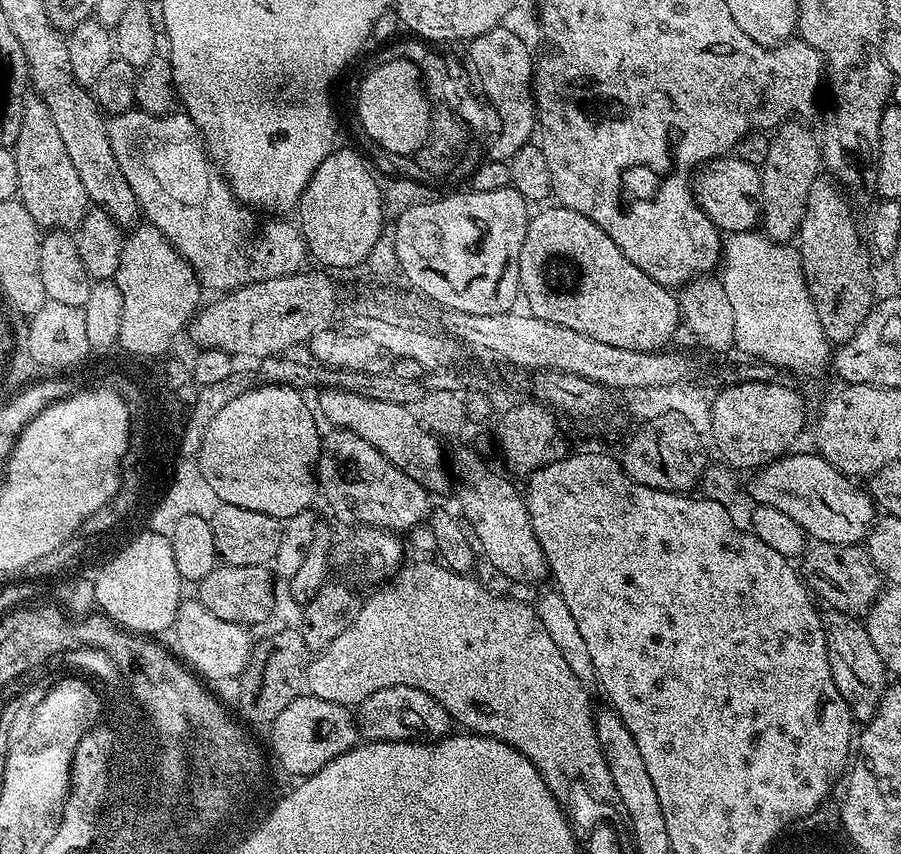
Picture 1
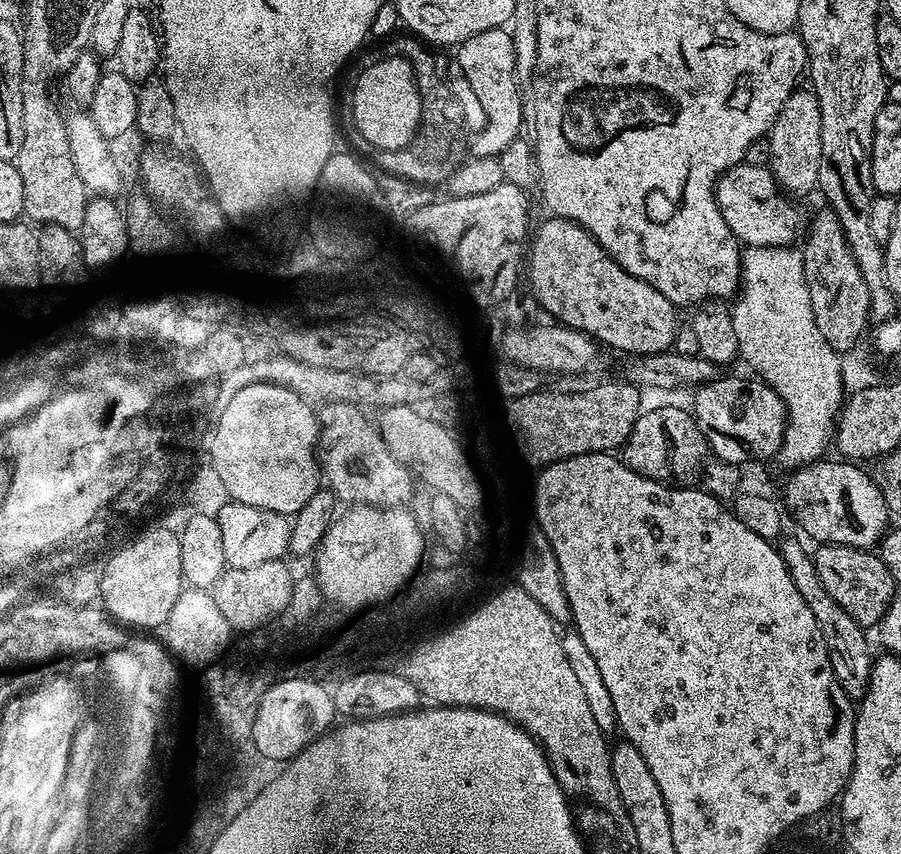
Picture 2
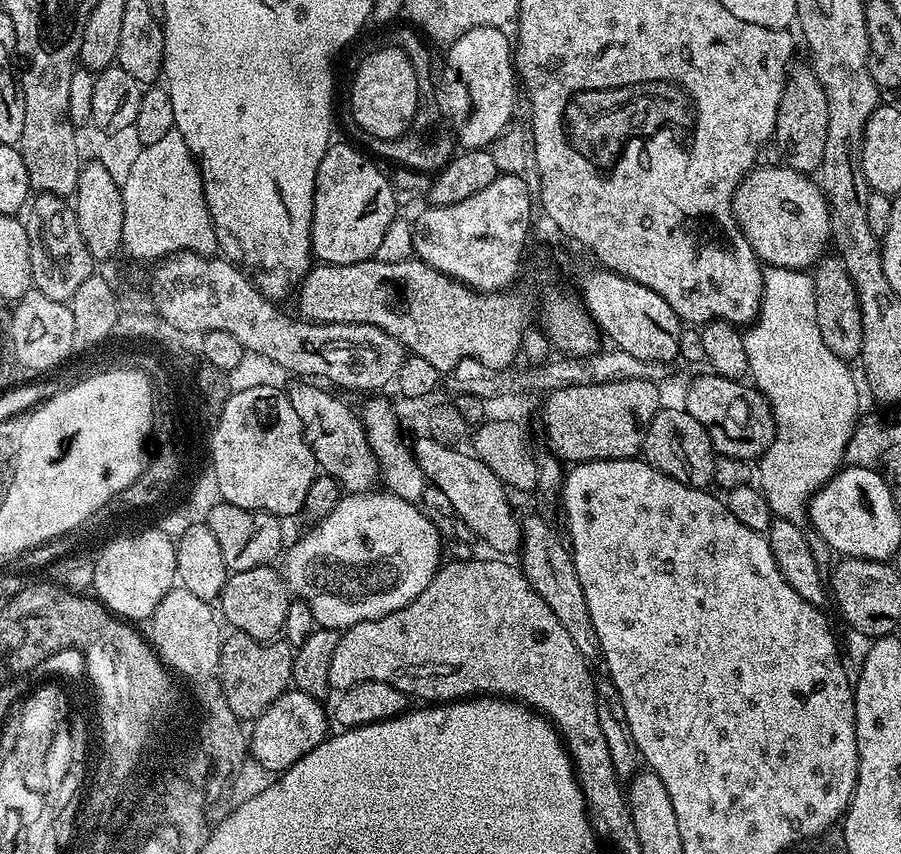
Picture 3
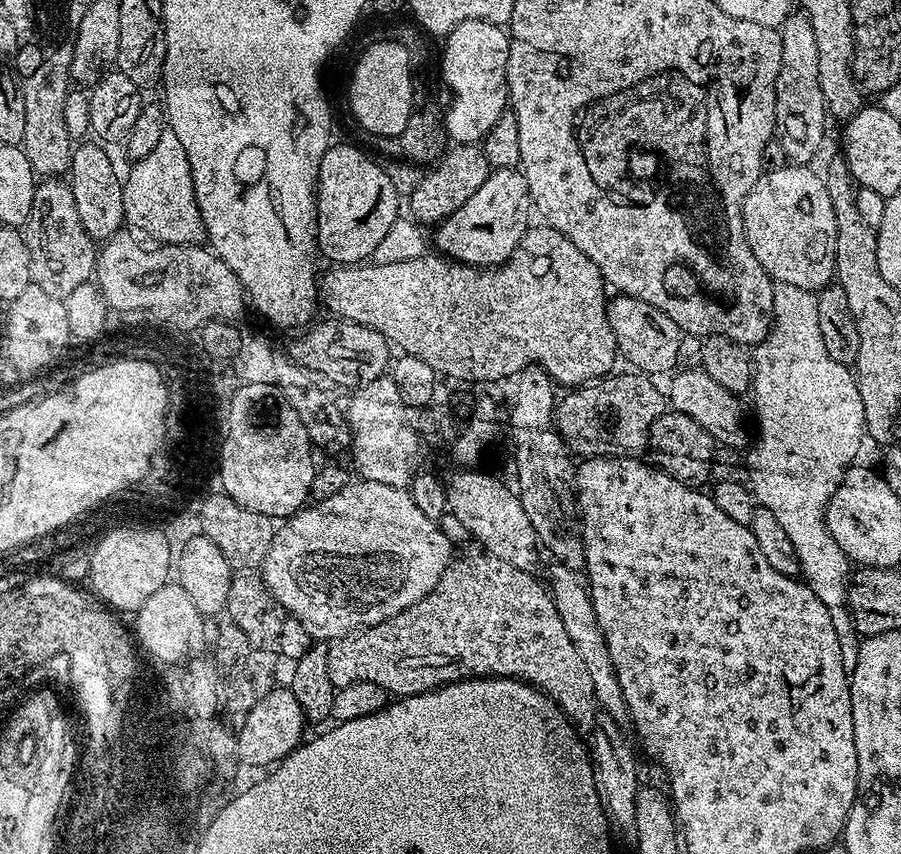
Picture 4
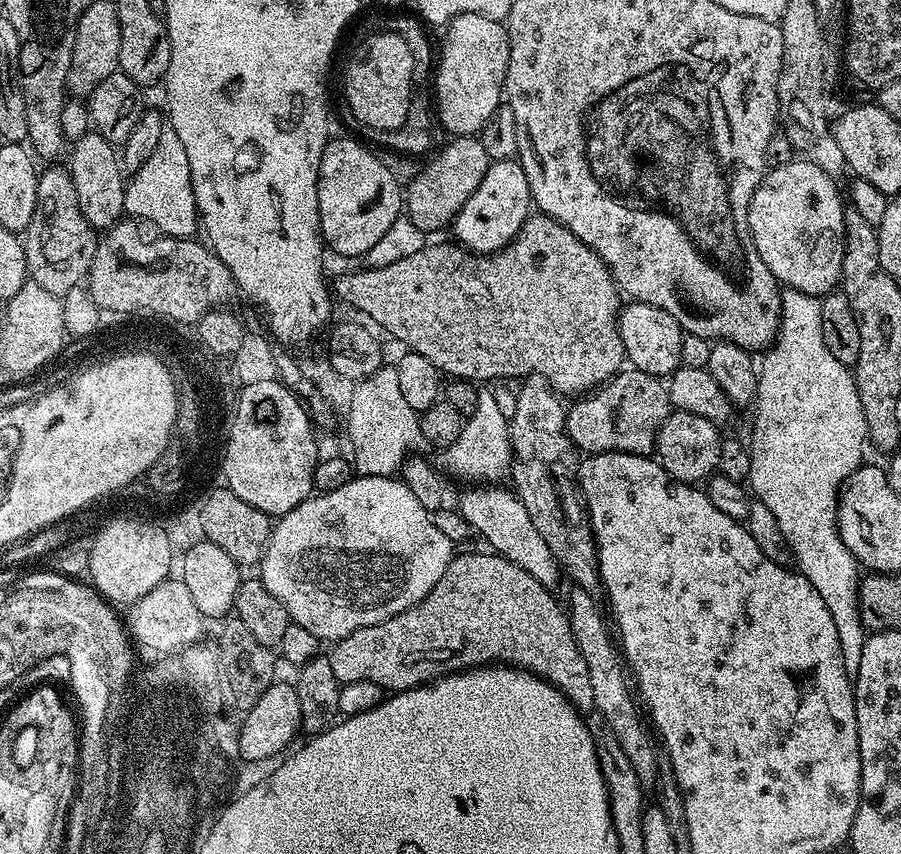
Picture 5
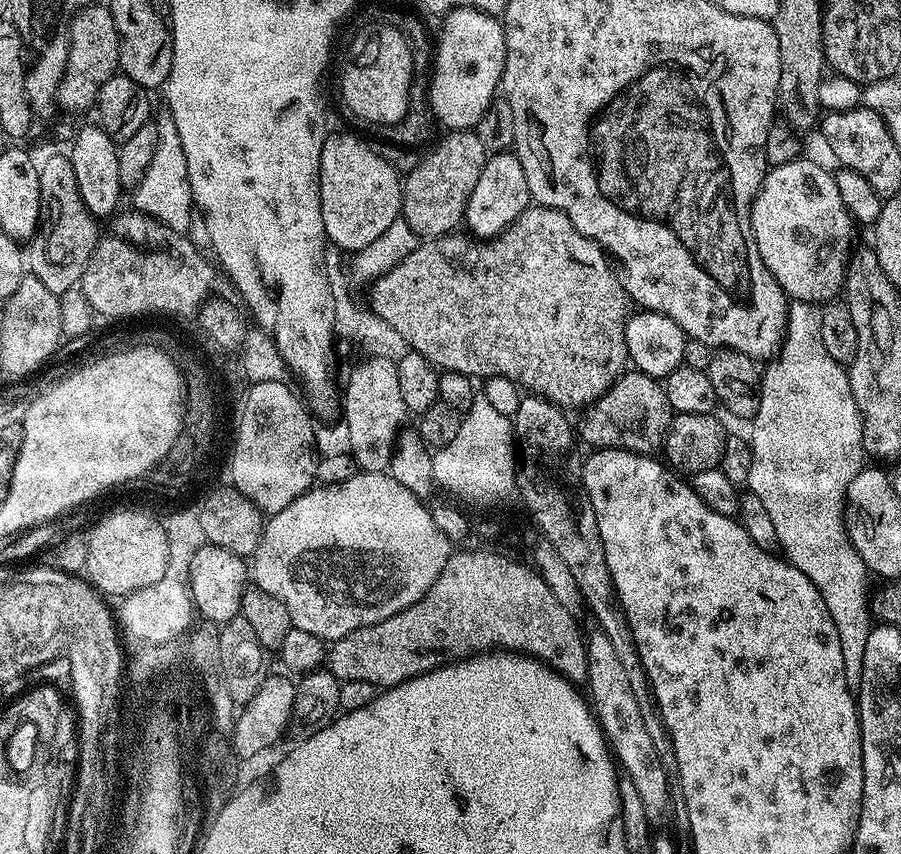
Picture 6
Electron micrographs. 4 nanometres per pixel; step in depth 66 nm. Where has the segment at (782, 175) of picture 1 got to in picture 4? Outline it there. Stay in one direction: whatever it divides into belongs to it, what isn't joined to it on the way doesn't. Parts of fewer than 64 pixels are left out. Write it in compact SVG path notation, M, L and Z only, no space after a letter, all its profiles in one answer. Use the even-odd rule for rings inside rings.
M793 10L789 12L786 22L779 29L782 38L782 67L778 70L778 82L776 83L776 126L778 129L778 139L784 143L784 149L788 155L789 161L792 162L808 162L812 155L819 150L824 144L824 131L828 128L828 120L830 121L830 113L828 103L822 94L822 82L818 82L818 38L814 38L814 26L810 24L808 13L803 10Z

